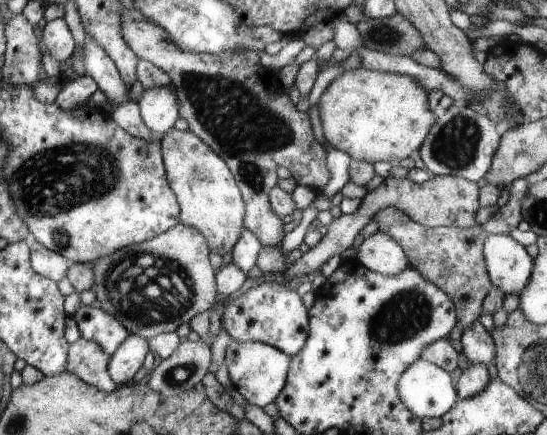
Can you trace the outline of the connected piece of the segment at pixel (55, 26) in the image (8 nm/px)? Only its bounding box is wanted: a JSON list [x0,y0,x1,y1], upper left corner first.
[37,17,77,65]

